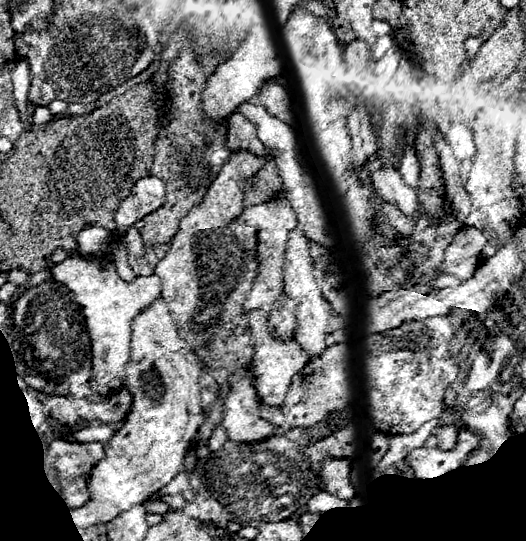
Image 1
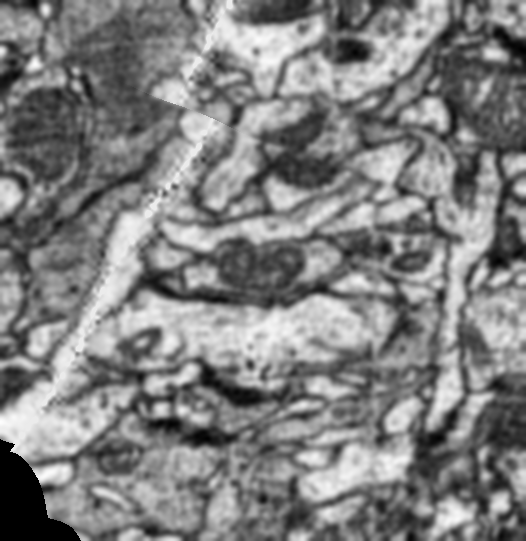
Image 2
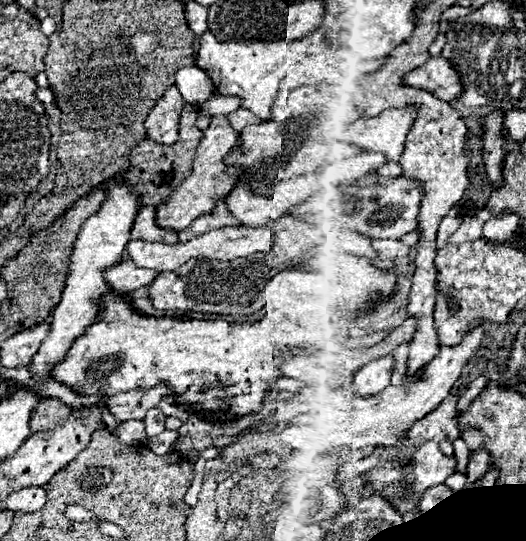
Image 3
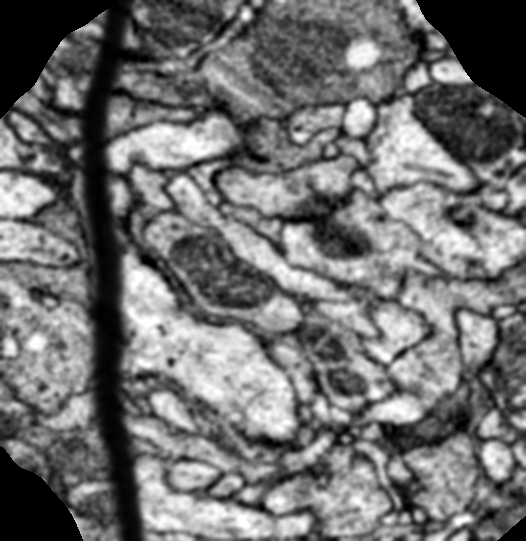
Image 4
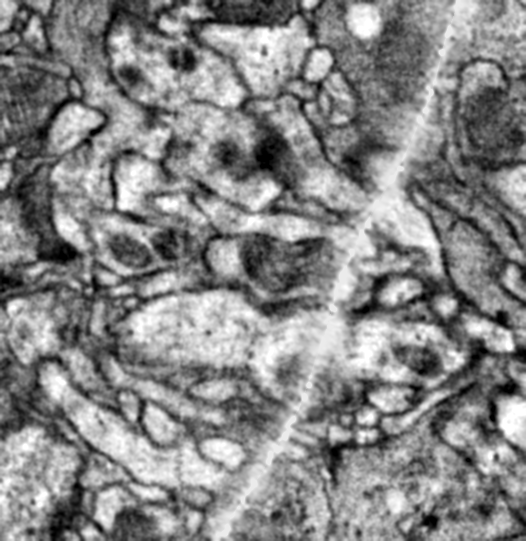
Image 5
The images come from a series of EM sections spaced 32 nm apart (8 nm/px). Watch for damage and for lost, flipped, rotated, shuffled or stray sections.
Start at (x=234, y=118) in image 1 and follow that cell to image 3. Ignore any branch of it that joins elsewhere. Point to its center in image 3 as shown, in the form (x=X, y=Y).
(x=146, y=229)

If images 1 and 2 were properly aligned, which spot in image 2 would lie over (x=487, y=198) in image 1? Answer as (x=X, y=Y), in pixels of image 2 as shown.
(x=366, y=455)

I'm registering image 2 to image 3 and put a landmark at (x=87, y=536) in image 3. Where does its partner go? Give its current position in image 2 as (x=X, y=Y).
(x=109, y=514)

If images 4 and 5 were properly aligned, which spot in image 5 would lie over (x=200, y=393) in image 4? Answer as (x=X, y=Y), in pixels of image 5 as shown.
(x=212, y=359)

